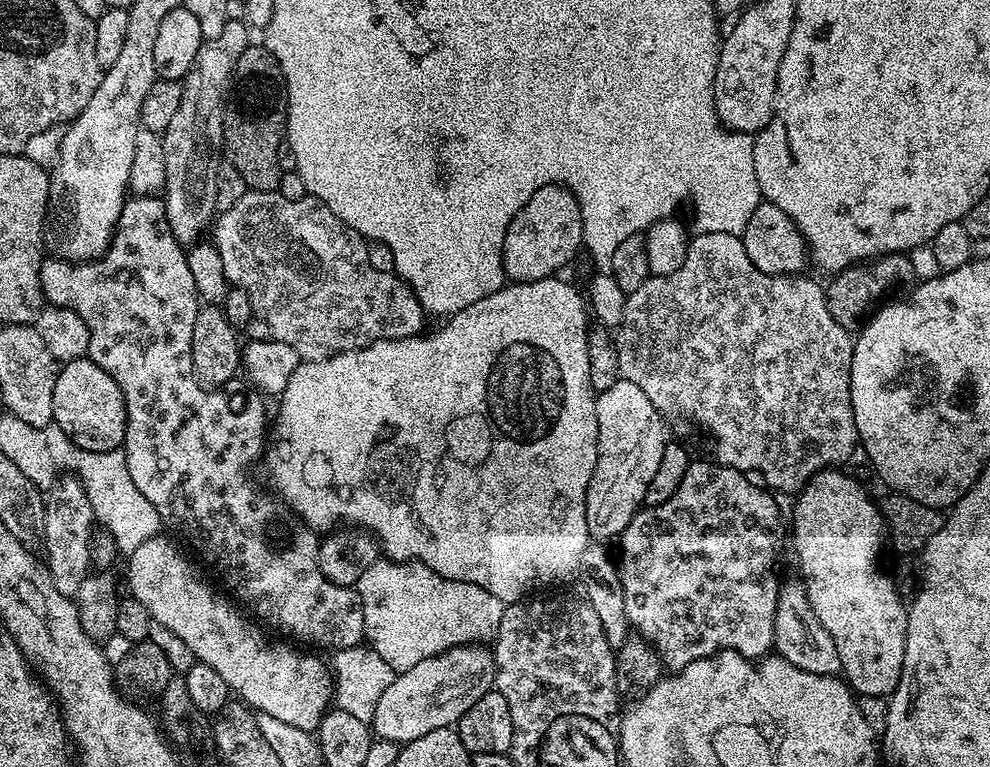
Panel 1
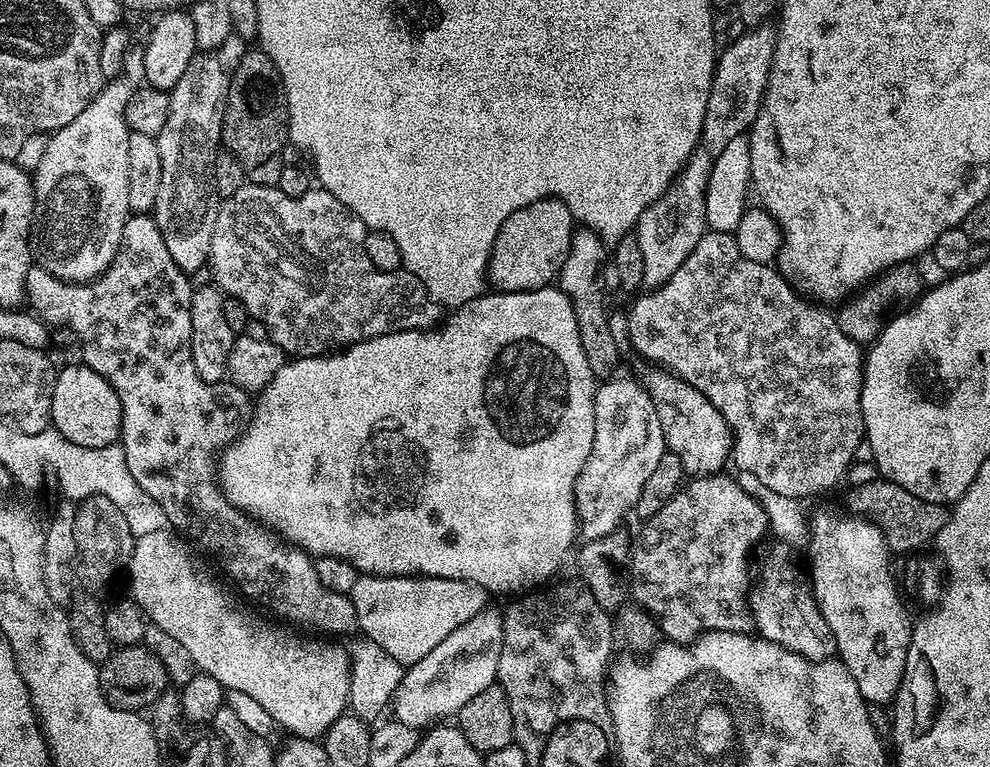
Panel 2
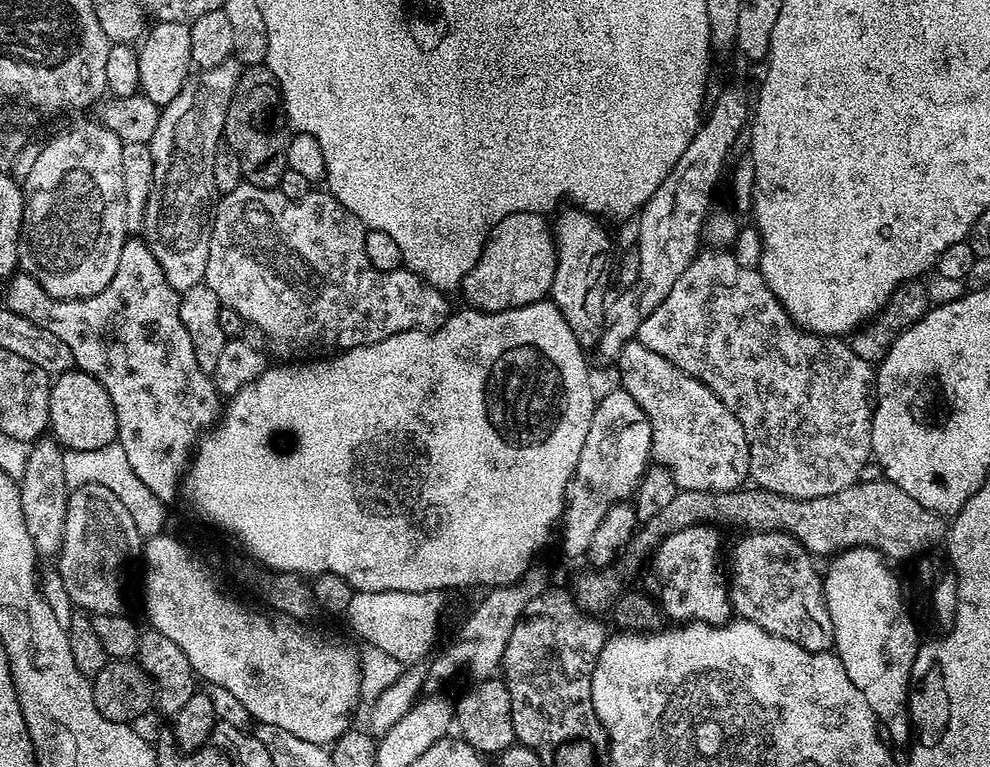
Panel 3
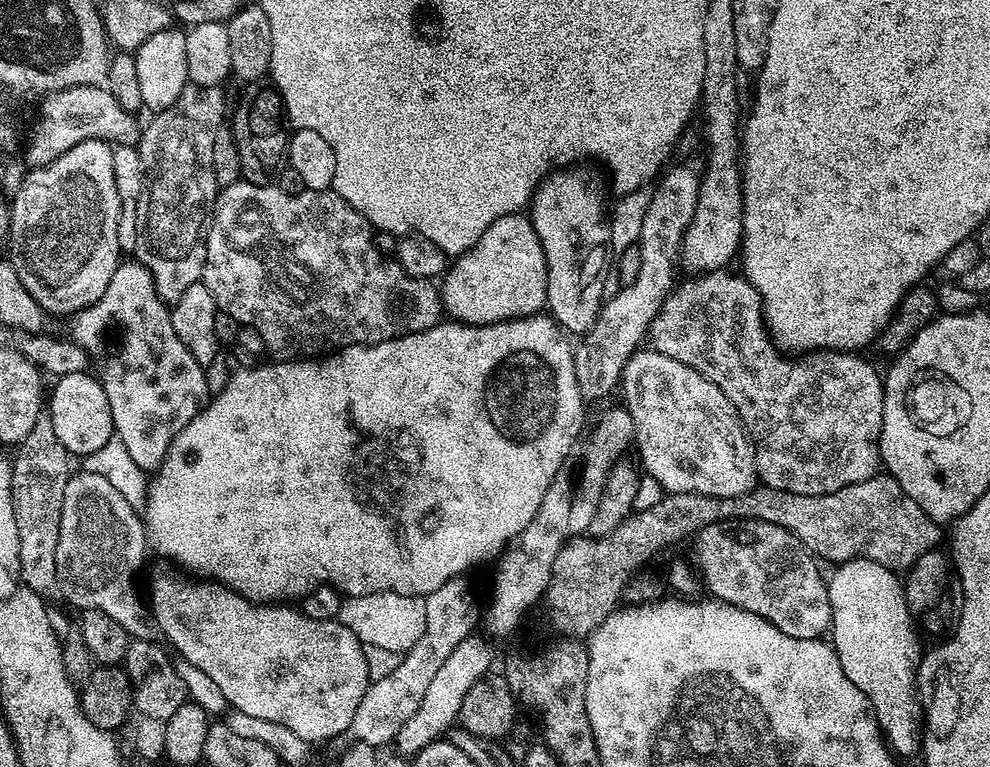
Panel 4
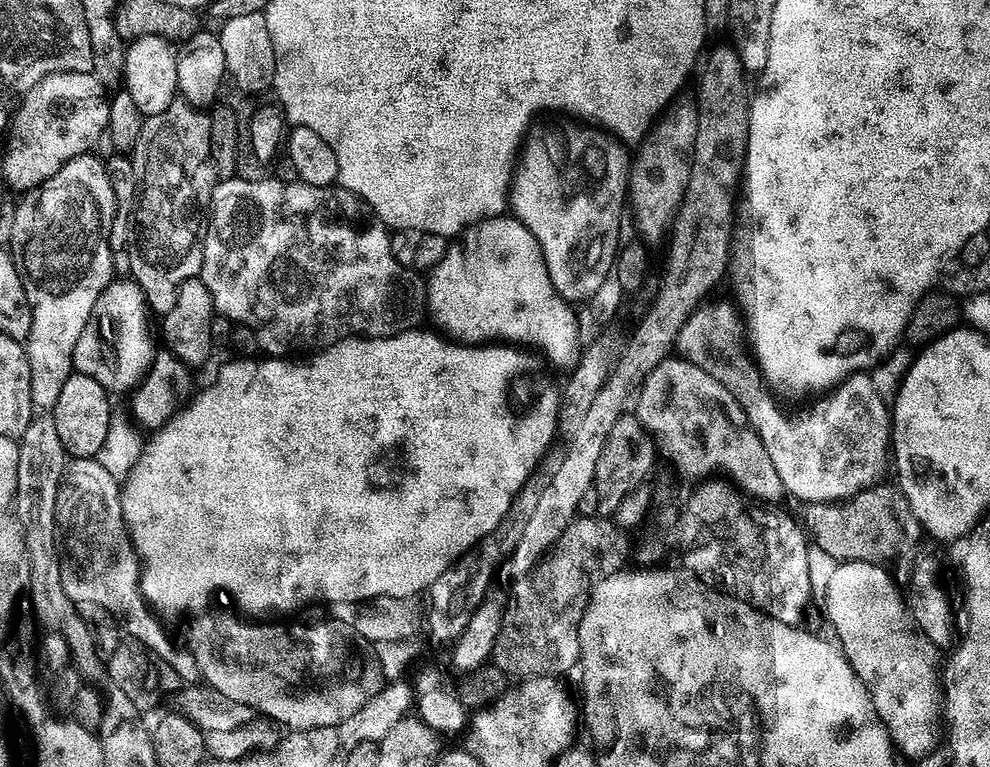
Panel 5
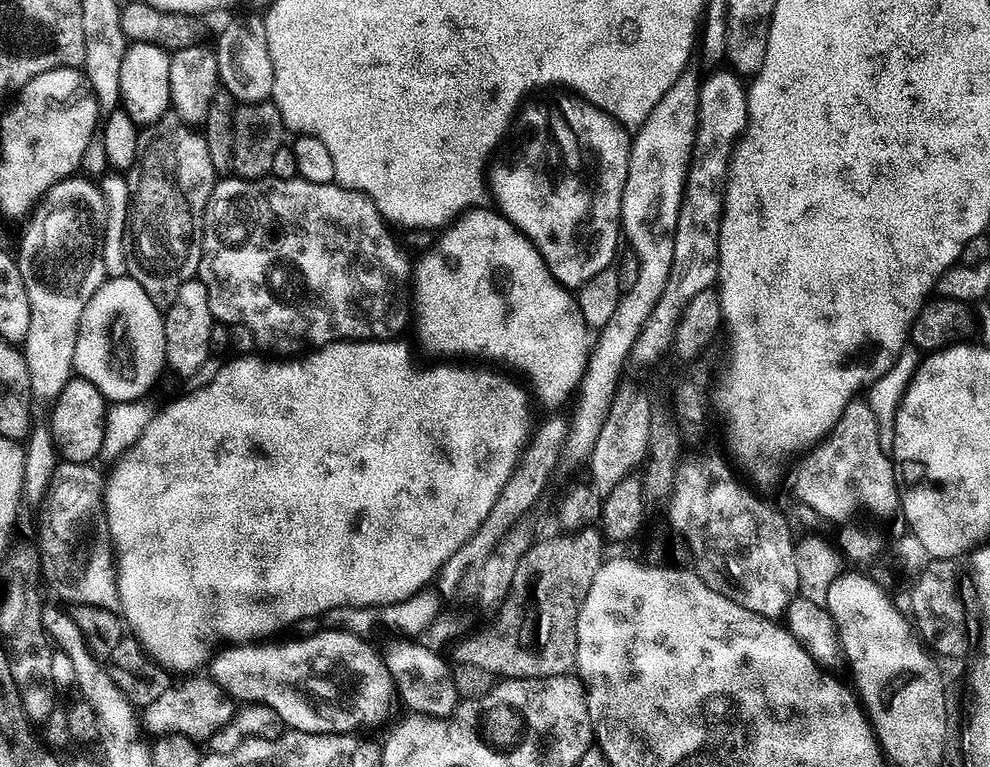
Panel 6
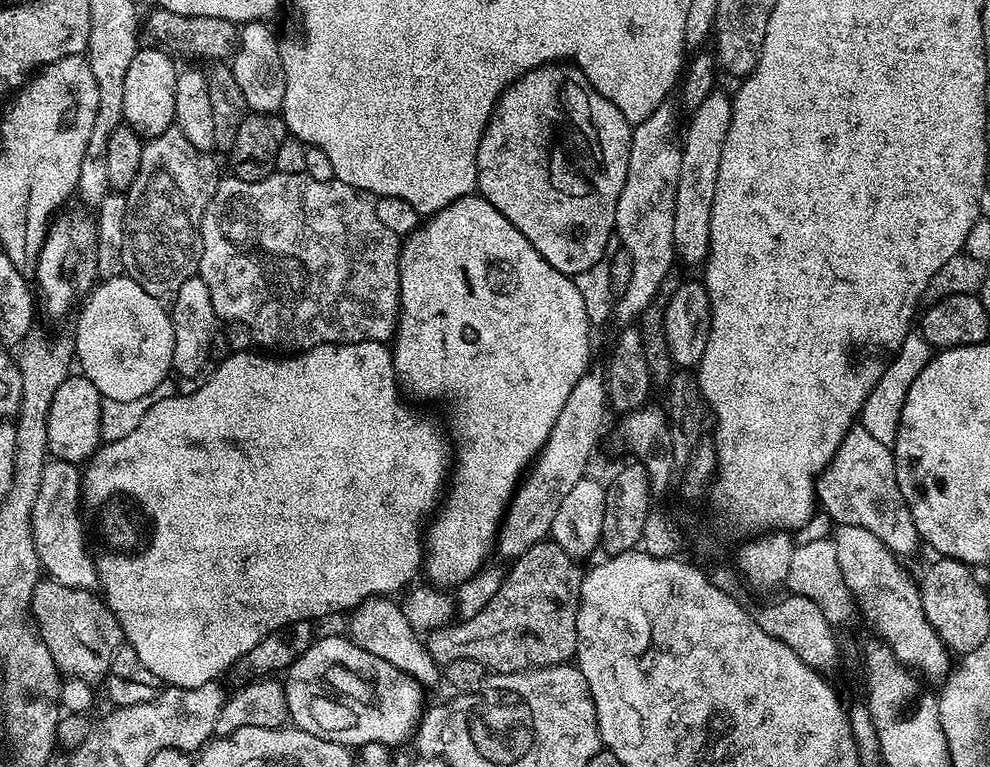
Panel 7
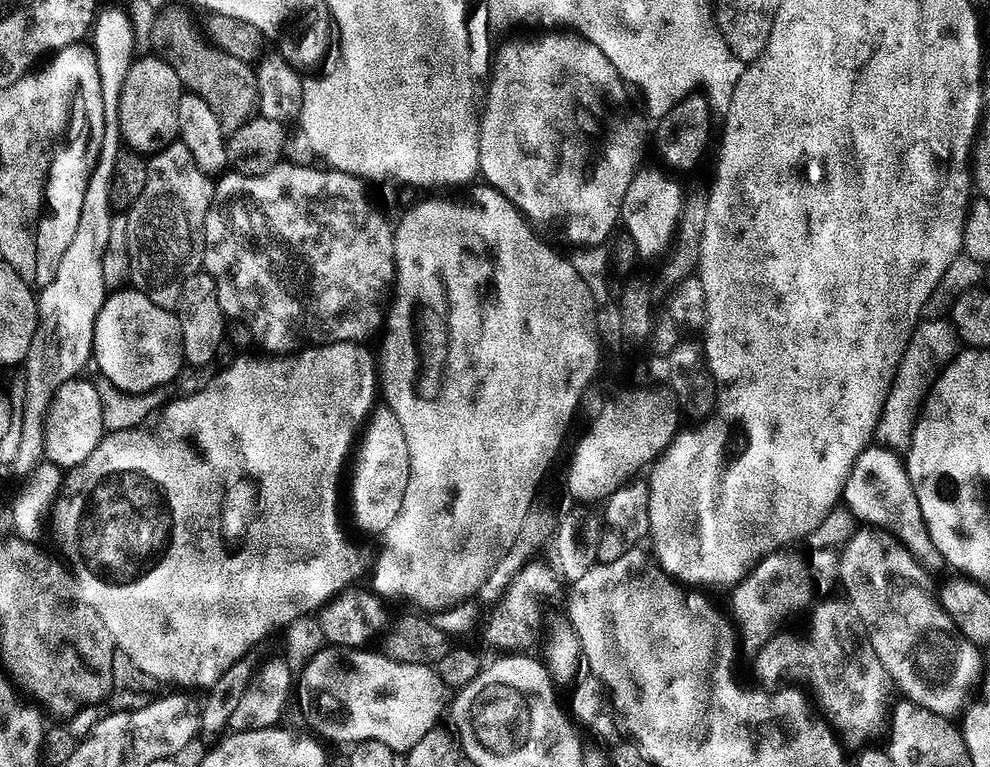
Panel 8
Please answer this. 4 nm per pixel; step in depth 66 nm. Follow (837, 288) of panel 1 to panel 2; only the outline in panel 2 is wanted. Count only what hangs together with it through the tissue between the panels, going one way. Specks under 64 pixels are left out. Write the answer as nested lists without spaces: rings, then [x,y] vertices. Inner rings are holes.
[[[915,263],[895,264],[843,301],[839,305],[840,312],[835,313],[836,321],[846,338],[850,338],[855,344],[870,346],[878,338],[885,324],[899,312],[912,307],[925,291],[926,285],[922,282],[922,274],[918,274]]]

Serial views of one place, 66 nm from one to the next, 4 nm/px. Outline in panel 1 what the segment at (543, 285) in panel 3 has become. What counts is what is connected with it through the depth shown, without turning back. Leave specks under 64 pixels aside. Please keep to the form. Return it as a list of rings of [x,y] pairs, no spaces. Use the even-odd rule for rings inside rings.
[[[547,184],[538,190],[534,190],[534,194],[526,202],[526,206],[522,206],[522,210],[518,210],[518,214],[510,222],[510,226],[506,230],[506,238],[504,239],[504,274],[509,281],[512,282],[530,282],[531,280],[541,280],[547,276],[557,275],[572,259],[576,256],[576,251],[581,251],[584,242],[584,227],[582,226],[582,210],[578,206],[578,202],[574,198],[574,194],[563,184]]]

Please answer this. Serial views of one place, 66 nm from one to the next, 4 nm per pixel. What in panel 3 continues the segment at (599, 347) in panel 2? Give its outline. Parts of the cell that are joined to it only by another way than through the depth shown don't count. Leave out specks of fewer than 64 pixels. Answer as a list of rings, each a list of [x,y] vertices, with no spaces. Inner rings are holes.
[[[568,206],[568,209],[554,220],[554,239],[556,241],[556,269],[554,270],[554,282],[550,299],[552,303],[562,310],[562,318],[566,318],[566,326],[574,330],[574,338],[578,338],[581,348],[585,350],[595,349],[596,341],[600,338],[600,332],[604,329],[604,313],[606,311],[606,296],[604,300],[604,287],[610,280],[610,264],[608,268],[608,251],[612,244],[608,241],[608,232],[603,228],[597,217],[591,212],[585,212],[579,206]]]

